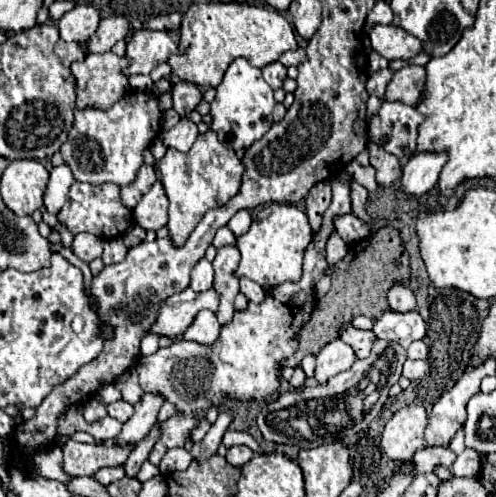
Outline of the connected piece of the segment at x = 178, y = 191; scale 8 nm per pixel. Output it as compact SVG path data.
M212 130L200 134L188 152L166 152L166 156L160 160L160 176L166 196L170 200L168 230L170 238L174 240L174 246L182 246L186 242L190 232L196 228L196 224L210 208L224 206L240 190L242 172L244 166L236 158L236 152L222 146Z

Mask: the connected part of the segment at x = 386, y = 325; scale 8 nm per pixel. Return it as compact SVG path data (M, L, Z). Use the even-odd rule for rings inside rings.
M384 312L380 320L374 322L374 334L378 339L394 340L400 346L408 348L414 340L422 340L426 334L426 322L422 316L412 312Z

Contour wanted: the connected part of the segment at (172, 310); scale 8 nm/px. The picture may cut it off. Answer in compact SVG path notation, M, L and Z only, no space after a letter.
M186 288L180 294L170 296L162 304L162 310L150 332L160 336L182 336L200 310L210 310L218 314L218 304L220 304L220 294L214 288L202 294Z

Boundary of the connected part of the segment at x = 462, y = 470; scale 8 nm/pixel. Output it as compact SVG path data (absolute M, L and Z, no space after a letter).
M466 448L462 454L458 454L452 472L456 476L476 476L480 472L480 454L472 448Z

